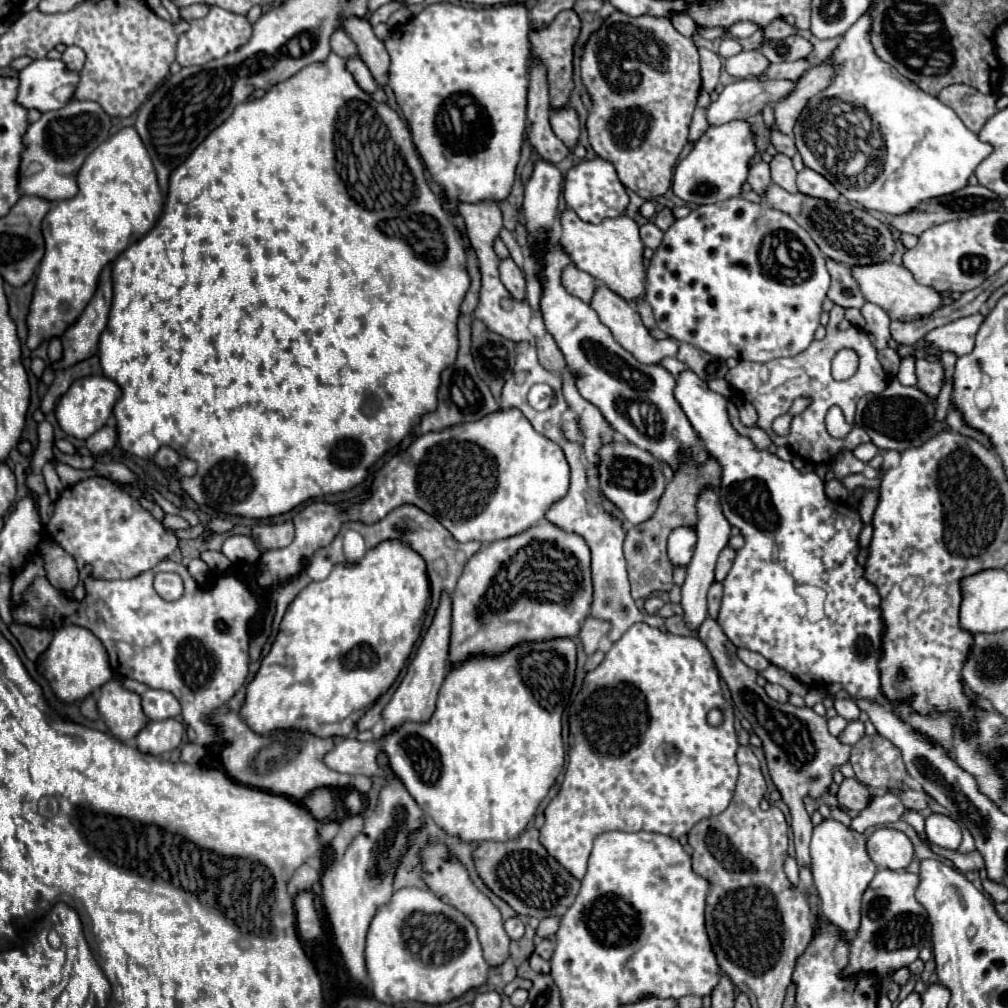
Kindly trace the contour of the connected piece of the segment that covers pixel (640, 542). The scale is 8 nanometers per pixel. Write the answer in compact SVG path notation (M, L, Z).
M712 455L702 465L696 465L692 461L682 461L674 469L674 475L672 475L672 479L666 485L666 491L660 497L660 505L658 505L656 513L648 521L632 527L626 533L624 555L626 555L626 563L628 563L628 577L630 577L632 597L634 599L640 599L640 597L646 599L654 591L670 591L674 587L672 575L674 575L676 567L672 565L672 561L668 559L668 553L666 553L668 535L676 527L692 527L692 529L696 529L696 523L698 523L696 501L706 489L718 489L720 479L722 479L720 463L716 463L716 457L712 457Z

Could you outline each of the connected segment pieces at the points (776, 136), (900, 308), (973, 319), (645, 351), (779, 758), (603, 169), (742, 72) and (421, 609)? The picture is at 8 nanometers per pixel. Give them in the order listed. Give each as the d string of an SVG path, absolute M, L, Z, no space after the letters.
M772 131L772 145L776 147L778 153L784 153L784 155L796 155L796 145L794 145L794 139L790 135L784 135L780 131Z
M892 261L870 267L852 267L852 275L860 283L864 299L880 305L894 321L922 319L936 313L942 307L942 295L934 287L924 287L914 279L914 275L906 267L894 265Z
M976 313L976 315L956 319L948 325L932 329L930 333L924 335L924 339L928 339L928 343L932 343L932 347L924 347L924 351L932 357L942 355L944 351L954 353L956 357L970 353L974 347L974 335L982 321L984 321L984 317L980 313Z
M598 285L592 301L590 301L590 307L598 313L600 321L610 327L612 335L616 337L616 341L626 349L630 351L640 363L660 363L660 359L664 357L676 357L676 351L678 351L678 341L676 339L664 339L664 341L658 341L658 339L652 339L652 335L648 335L648 329L644 327L644 323L640 323L640 313L634 309L634 305L630 305L628 301L624 301L620 295L616 295L614 291L610 291L608 287L604 285Z
M706 619L700 625L700 639L712 653L716 667L726 681L734 707L752 723L752 731L760 737L762 749L768 763L768 773L778 787L782 801L790 807L792 813L792 831L794 831L794 845L796 845L796 861L800 867L810 867L810 837L812 837L812 823L810 815L804 809L804 797L822 797L830 783L834 769L842 767L850 759L850 745L842 743L838 737L830 735L826 727L826 719L814 713L808 707L794 707L790 703L776 703L772 701L762 687L756 685L756 671L744 665L736 657L736 647L728 641L722 633L720 625L714 619Z
M600 157L580 161L568 171L564 181L564 199L568 207L586 223L600 223L608 217L620 217L628 205L628 195L616 175L616 169Z
M742 51L742 53L726 59L726 71L738 79L760 77L760 75L764 75L764 71L768 67L770 67L770 61L760 51L752 51L752 53Z
M402 541L380 543L366 551L356 565L334 565L324 581L306 585L288 605L270 653L262 659L258 673L246 687L240 709L244 723L258 735L268 735L268 731L286 731L310 719L312 735L346 737L364 711L368 711L400 675L420 637L428 601L430 585L424 559Z

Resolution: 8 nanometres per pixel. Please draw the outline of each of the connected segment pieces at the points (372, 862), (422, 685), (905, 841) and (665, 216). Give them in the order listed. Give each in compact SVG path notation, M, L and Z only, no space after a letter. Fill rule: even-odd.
M394 777L388 779L388 787L382 789L378 805L372 813L364 815L364 831L352 841L352 845L348 847L348 851L344 853L342 859L334 861L322 875L322 897L326 903L326 911L332 923L332 931L336 937L336 945L344 957L344 963L350 971L350 975L358 981L358 983L368 983L368 971L366 971L366 959L364 959L364 947L366 947L366 931L368 925L372 921L372 917L376 915L376 911L390 901L392 895L392 877L394 877L394 869L400 861L400 855L406 851L406 837L410 831L418 829L422 825L422 809L418 807L418 803L410 797L410 793L402 787L402 783Z
M448 593L442 595L440 605L436 609L434 621L426 635L422 637L422 643L408 667L406 677L398 685L394 697L384 709L384 719L386 719L386 733L392 731L394 727L402 725L404 721L428 721L430 715L434 713L434 703L436 703L436 693L446 677L448 671L448 657L450 657L450 627L452 627L452 599Z
M876 829L868 837L866 849L878 869L906 869L914 859L914 847L910 839L896 829Z
M662 209L662 211L656 213L656 217L654 217L654 223L656 223L662 231L666 231L674 221L676 221L676 219L674 219L674 215L672 215L670 209Z

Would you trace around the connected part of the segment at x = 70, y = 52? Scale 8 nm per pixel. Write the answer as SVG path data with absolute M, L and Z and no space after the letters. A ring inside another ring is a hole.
M69 46L64 55L62 55L62 61L66 63L68 69L72 71L80 71L83 68L86 60L86 55L82 49L78 46Z

